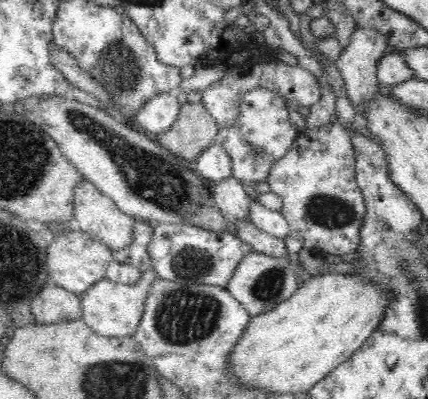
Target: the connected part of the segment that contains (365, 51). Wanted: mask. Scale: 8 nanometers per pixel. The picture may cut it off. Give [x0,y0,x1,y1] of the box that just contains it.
[336,25,389,114]

